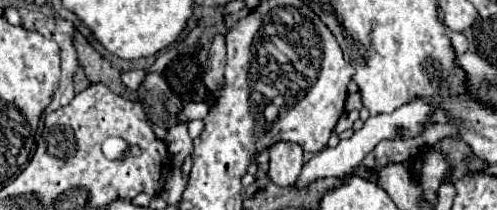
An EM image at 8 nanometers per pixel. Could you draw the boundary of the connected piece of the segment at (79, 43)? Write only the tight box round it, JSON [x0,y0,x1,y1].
[73,30,129,96]

